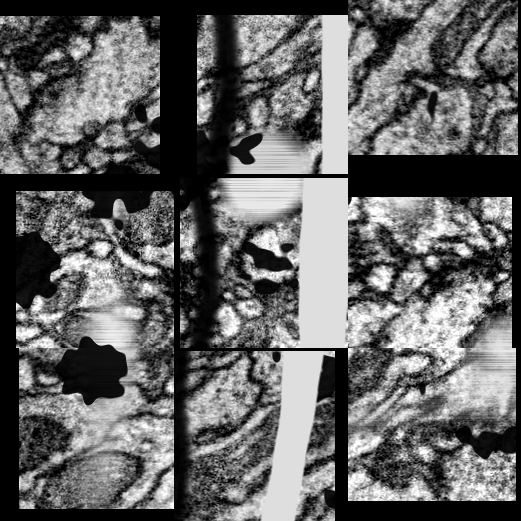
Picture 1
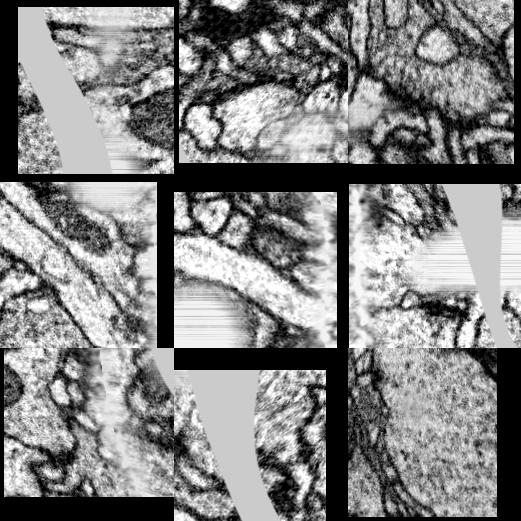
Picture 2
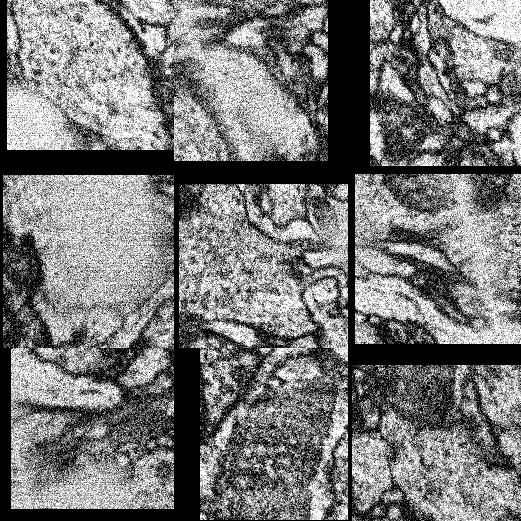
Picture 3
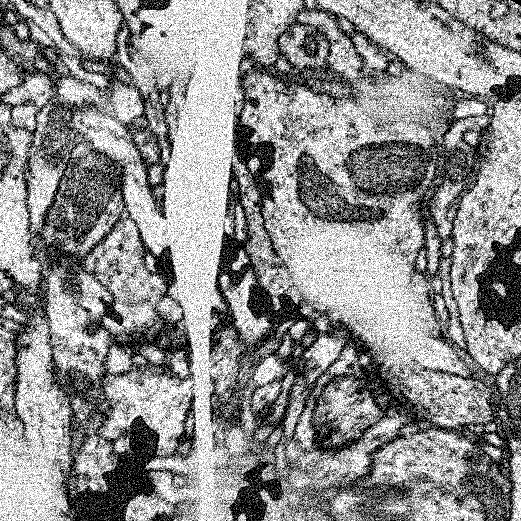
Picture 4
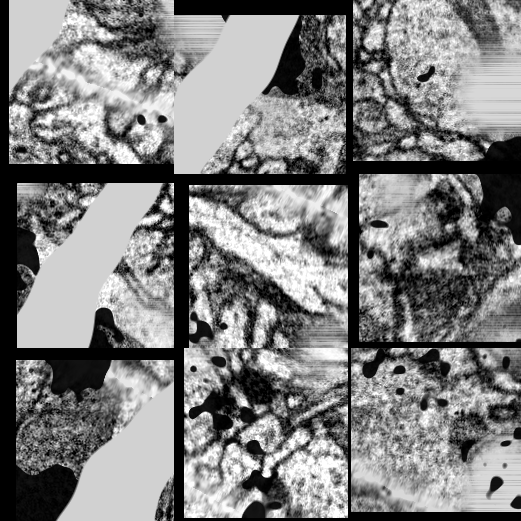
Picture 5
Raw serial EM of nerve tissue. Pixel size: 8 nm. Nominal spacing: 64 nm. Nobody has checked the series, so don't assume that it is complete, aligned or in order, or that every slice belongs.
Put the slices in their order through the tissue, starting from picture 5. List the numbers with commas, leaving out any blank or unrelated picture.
5, 3, 4, 2, 1

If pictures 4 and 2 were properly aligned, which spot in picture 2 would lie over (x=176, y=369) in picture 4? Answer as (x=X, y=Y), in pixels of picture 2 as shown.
(x=390, y=217)

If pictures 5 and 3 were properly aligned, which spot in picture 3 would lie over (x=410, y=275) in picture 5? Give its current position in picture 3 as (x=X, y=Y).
(x=387, y=102)

